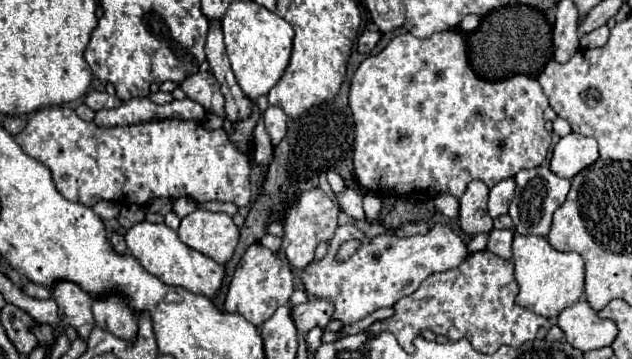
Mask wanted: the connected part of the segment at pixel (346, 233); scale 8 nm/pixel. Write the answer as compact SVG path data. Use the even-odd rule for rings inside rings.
M348 223L336 229L334 239L330 241L328 255L322 261L310 263L302 269L302 283L308 295L318 299L330 299L334 303L332 319L342 321L342 325L350 325L380 307L392 307L398 299L414 293L428 275L454 269L468 255L470 253L464 239L450 225L444 223L436 223L428 229L426 235L378 235L374 239L368 239L364 231ZM350 239L360 239L360 249L350 259L336 261L338 247Z

